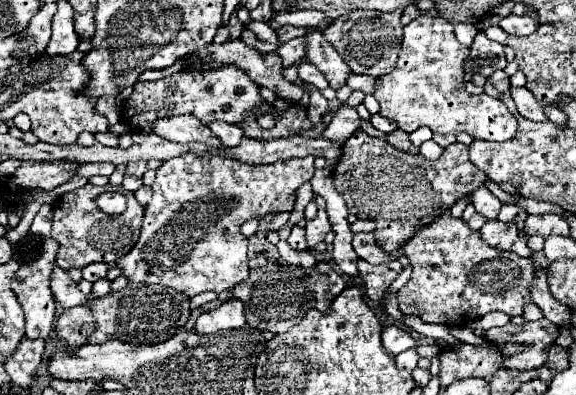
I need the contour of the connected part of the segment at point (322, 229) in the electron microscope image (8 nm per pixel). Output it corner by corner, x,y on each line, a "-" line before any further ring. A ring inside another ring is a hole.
317,195
315,201
317,201
317,207
319,207
317,217
313,221
307,221
307,227
305,227
309,247
313,247
319,241
323,241
325,235
331,231
331,225
329,225
329,219
327,219
327,211
325,211
325,199
321,195

